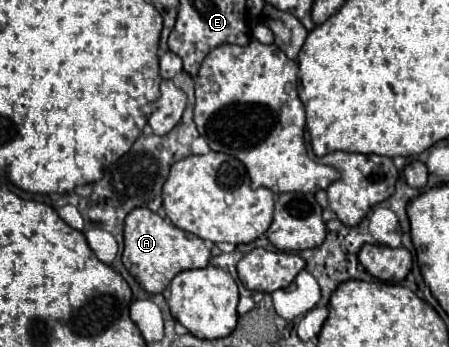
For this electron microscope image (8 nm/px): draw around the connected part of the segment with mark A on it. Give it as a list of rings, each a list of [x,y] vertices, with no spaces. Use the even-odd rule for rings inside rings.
[[[135,208],[125,218],[125,248],[123,264],[131,276],[151,294],[163,292],[171,280],[191,268],[205,268],[211,258],[211,244],[199,236],[173,226],[167,218],[151,212],[149,208]]]

